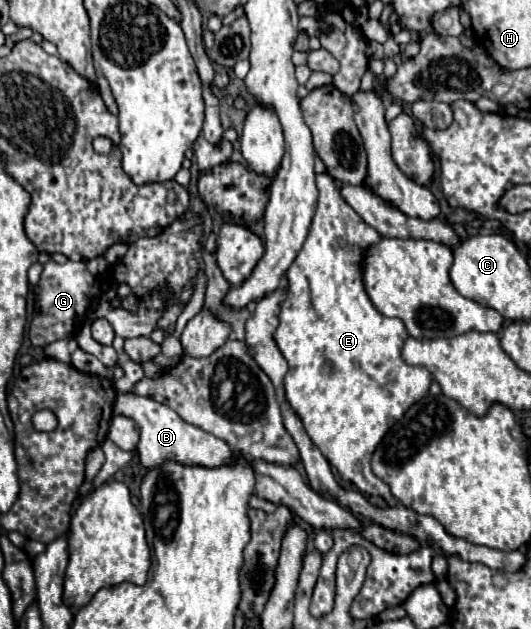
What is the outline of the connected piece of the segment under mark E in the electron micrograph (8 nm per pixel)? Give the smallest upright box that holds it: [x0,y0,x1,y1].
[274,175,432,507]

